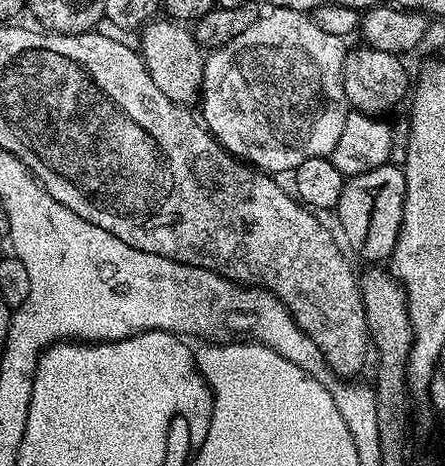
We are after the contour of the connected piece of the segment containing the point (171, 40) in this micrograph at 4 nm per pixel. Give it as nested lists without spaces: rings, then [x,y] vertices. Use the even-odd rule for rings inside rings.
[[[160,16],[144,23],[138,37],[140,37],[138,53],[144,59],[144,67],[150,72],[150,80],[154,80],[155,86],[180,106],[187,107],[195,103],[204,89],[206,57],[205,51],[196,43],[195,33],[187,25]]]

